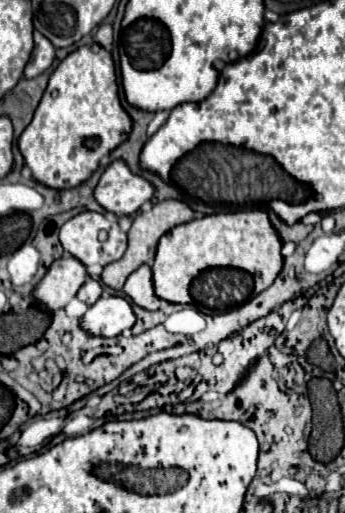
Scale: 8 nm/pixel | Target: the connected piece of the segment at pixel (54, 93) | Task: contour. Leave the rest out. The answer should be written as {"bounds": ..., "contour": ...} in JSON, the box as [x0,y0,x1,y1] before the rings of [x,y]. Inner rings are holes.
{"bounds":[19,44,131,190],"contour":[[[99,44],[91,46],[81,46],[75,52],[71,52],[51,74],[45,94],[35,110],[33,120],[29,126],[23,130],[19,136],[19,150],[25,158],[25,166],[31,170],[31,176],[55,190],[65,190],[65,188],[75,188],[81,182],[85,182],[99,166],[99,160],[107,156],[111,150],[115,150],[121,142],[127,140],[127,134],[131,130],[131,118],[129,114],[121,108],[119,102],[119,86],[115,78],[115,64],[111,60],[111,54],[101,48]],[[89,138],[97,138],[95,146],[87,146],[85,142]]]}

